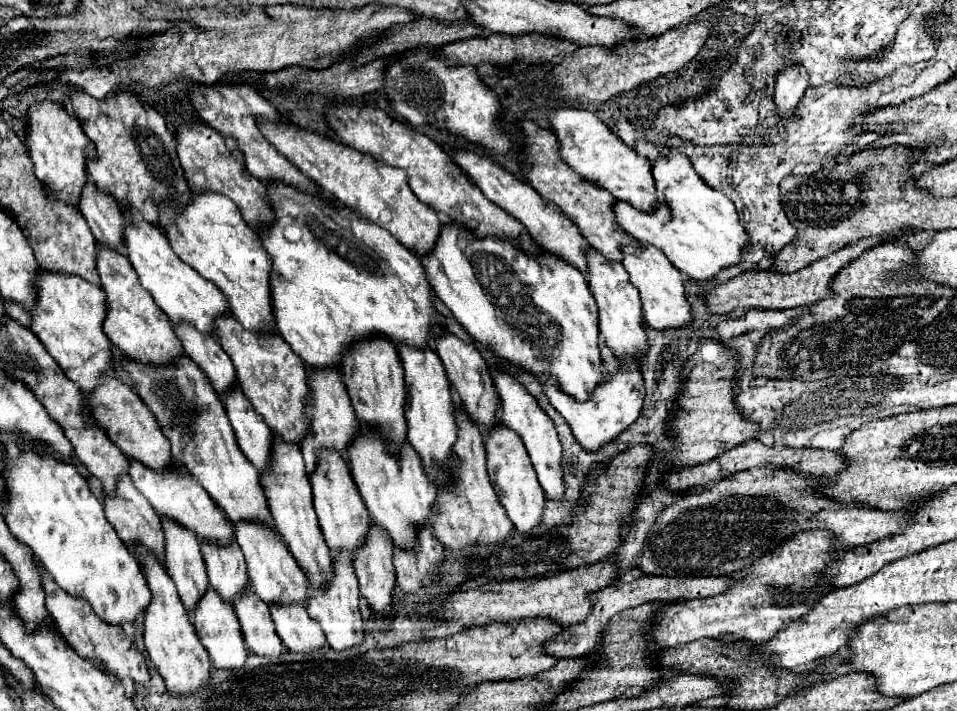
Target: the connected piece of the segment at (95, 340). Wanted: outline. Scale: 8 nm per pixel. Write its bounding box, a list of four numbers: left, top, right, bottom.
[31,270,113,392]

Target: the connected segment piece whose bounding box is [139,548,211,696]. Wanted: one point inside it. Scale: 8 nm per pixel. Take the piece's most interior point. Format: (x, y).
(170, 639)

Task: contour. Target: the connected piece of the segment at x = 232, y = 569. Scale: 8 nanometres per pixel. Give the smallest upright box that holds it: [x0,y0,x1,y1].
[201,542,249,606]

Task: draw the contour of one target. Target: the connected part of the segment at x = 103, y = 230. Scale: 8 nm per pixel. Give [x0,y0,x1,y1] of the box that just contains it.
[79,182,125,252]

